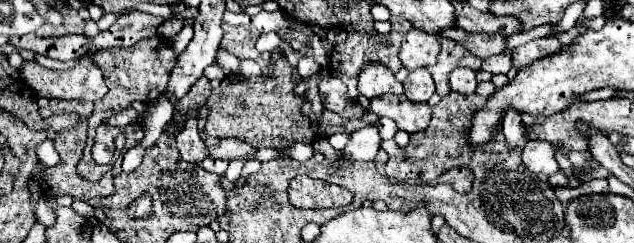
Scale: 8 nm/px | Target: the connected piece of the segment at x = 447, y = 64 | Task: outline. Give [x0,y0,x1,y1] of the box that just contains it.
[428,39,482,97]

